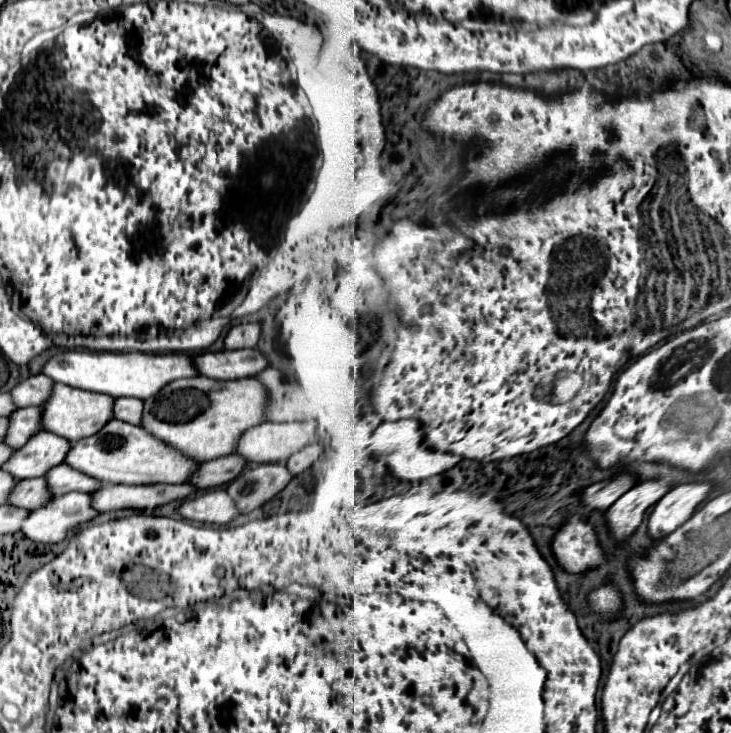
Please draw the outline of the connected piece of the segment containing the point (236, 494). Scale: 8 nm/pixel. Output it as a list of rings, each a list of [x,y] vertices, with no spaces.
[[[256,464],[228,482],[226,492],[234,500],[238,512],[252,512],[284,490],[290,480],[292,476],[284,464]]]

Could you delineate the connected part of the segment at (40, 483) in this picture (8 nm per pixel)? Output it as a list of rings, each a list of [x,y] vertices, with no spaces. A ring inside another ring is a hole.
[[[26,478],[14,484],[8,496],[8,506],[32,510],[32,508],[40,508],[40,504],[44,504],[44,500],[50,498],[52,496],[44,492],[44,478]]]

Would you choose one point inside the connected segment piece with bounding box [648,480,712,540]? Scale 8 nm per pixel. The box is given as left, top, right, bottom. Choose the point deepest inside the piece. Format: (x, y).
(678, 505)

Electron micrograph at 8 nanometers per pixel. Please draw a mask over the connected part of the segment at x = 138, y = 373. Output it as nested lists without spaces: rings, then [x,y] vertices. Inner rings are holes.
[[[64,350],[52,356],[44,368],[42,374],[52,378],[54,382],[62,382],[72,388],[108,394],[114,398],[122,396],[134,396],[140,400],[146,400],[148,396],[154,396],[164,384],[178,380],[178,378],[190,378],[196,376],[196,370],[192,366],[190,356],[186,354],[142,354],[142,352],[128,352],[128,354],[116,354],[116,352],[90,352],[90,350]]]

